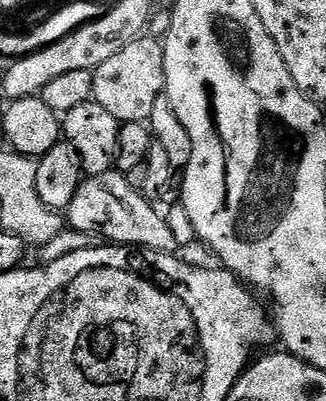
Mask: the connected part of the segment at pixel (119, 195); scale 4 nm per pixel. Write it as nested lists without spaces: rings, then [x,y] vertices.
[[[114,169],[103,175],[84,178],[83,184],[77,189],[77,197],[68,205],[65,212],[66,222],[75,231],[83,235],[104,235],[111,245],[126,245],[136,249],[149,251],[176,250],[177,244],[173,237],[173,229],[169,229],[166,218],[158,215],[151,206],[152,200],[143,196],[142,190],[130,183],[126,174]]]

